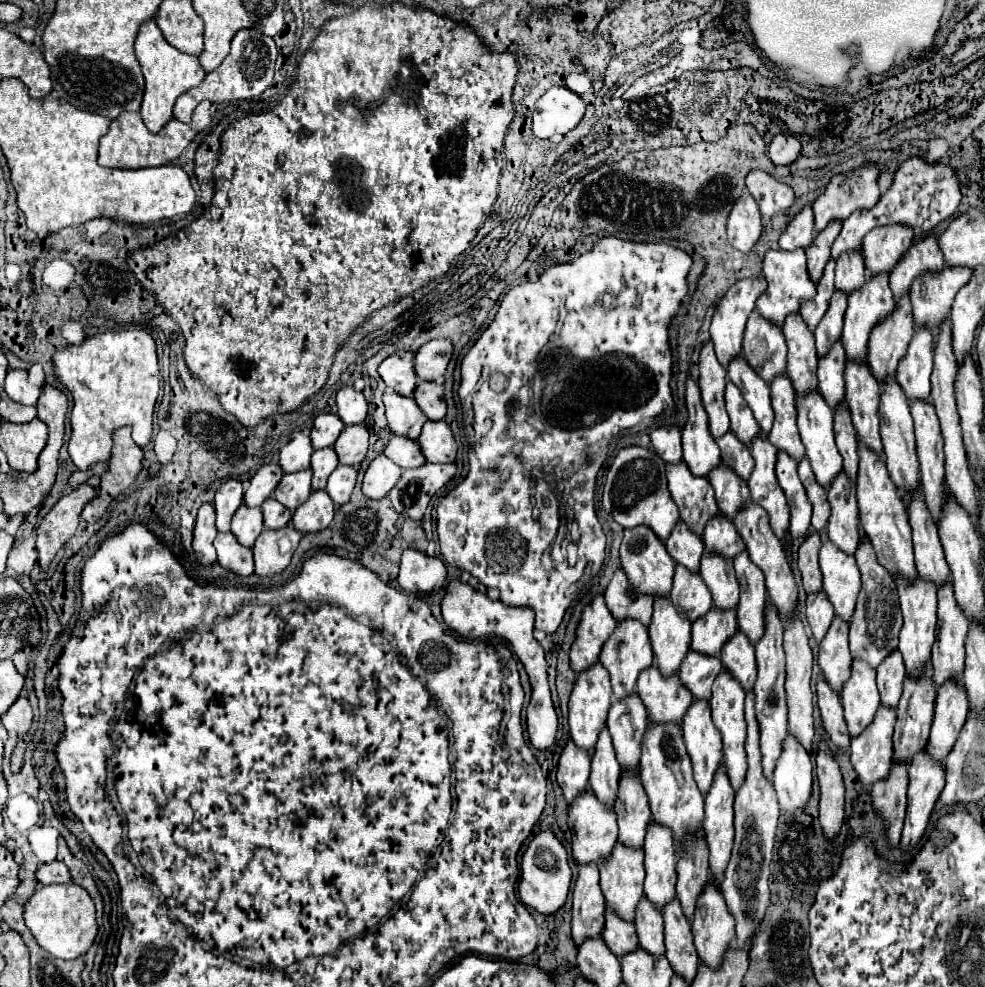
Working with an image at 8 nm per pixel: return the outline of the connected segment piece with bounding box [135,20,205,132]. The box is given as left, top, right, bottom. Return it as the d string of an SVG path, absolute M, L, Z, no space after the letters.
M147 20L141 24L139 34L135 38L135 56L141 64L143 76L145 76L145 94L141 102L141 116L149 132L159 132L171 118L173 118L173 104L175 100L187 92L189 88L195 88L195 84L201 84L205 78L205 70L199 64L197 56L183 54L177 48L173 48L157 28L155 20Z

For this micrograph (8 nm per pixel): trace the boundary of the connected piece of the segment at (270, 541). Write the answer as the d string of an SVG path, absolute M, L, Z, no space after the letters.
M285 526L279 530L263 530L253 546L255 572L259 576L273 576L285 570L301 536L303 534L293 526Z

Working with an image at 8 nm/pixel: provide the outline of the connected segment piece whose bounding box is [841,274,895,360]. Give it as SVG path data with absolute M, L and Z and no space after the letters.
M887 274L867 278L867 282L861 288L851 292L849 308L845 312L845 326L843 326L845 332L841 336L847 358L851 358L851 360L865 360L867 358L865 354L867 354L869 332L879 320L883 320L883 316L887 316L891 312L891 308L895 308L895 300L893 300L893 292L889 288L889 276Z

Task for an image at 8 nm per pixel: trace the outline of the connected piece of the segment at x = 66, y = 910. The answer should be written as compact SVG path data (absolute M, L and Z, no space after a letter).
M73 882L37 888L35 894L25 902L23 918L25 918L25 926L31 930L37 944L55 958L63 958L63 960L83 956L97 936L95 904L87 894L87 890Z

